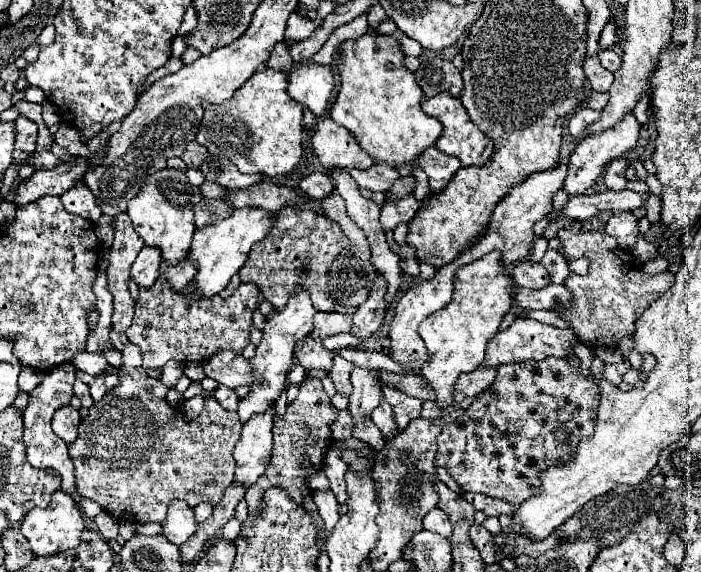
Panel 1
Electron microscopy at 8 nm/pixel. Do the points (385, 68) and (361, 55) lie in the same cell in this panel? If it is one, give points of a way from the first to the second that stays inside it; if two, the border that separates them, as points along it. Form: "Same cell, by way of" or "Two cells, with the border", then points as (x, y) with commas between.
Same cell, by way of (370, 68)

